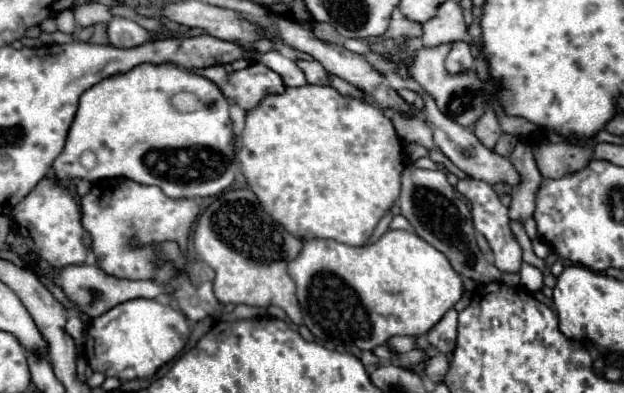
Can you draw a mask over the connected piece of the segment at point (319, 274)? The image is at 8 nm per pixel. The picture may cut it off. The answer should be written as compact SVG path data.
M388 229L376 243L364 247L344 245L334 239L304 241L298 257L288 263L288 273L298 287L298 303L302 307L304 325L320 343L330 343L336 349L348 349L348 345L374 349L394 335L420 337L456 305L464 289L474 289L472 281L464 281L458 273L454 273L444 253L426 245L426 241L422 241L416 233L394 229Z

